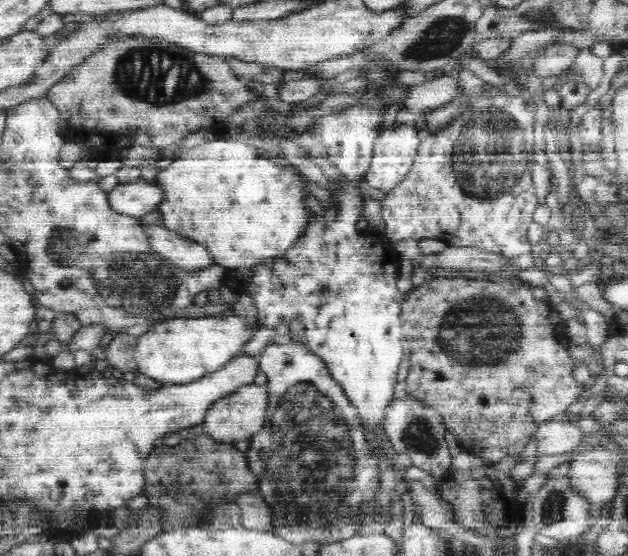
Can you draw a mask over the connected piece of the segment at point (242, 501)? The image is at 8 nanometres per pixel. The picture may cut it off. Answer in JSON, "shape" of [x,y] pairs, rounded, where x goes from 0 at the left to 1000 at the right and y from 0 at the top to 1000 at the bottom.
{"shape":[[[412,885],[393,887],[376,896],[376,905],[385,919],[387,941],[406,953],[435,955],[436,917]]]}

